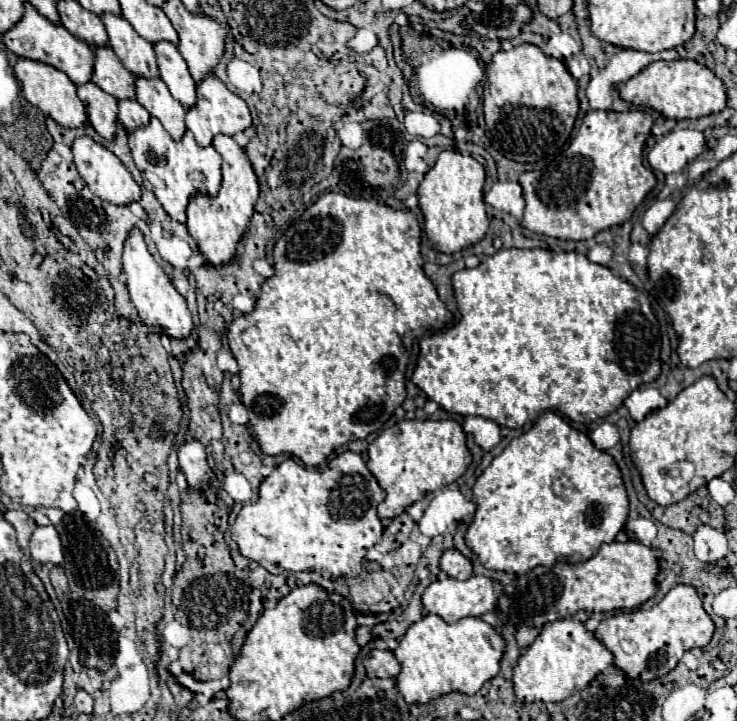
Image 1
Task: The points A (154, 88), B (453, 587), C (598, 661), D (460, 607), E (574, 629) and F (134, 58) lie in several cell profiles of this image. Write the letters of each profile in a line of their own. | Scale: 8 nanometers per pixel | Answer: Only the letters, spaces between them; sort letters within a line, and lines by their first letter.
A
B D
C E
F

